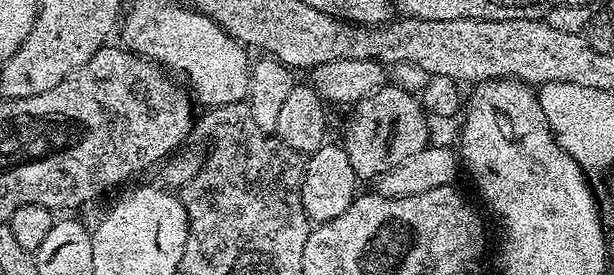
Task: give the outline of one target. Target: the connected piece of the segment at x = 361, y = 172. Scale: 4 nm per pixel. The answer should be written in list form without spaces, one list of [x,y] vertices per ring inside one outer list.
[[[388,87],[377,88],[354,105],[348,120],[348,133],[342,139],[350,166],[354,166],[354,174],[361,181],[375,181],[377,176],[386,174],[386,170],[398,166],[398,162],[406,162],[406,158],[418,154],[418,150],[429,147],[428,116],[421,101],[417,97],[415,100],[409,89]]]

